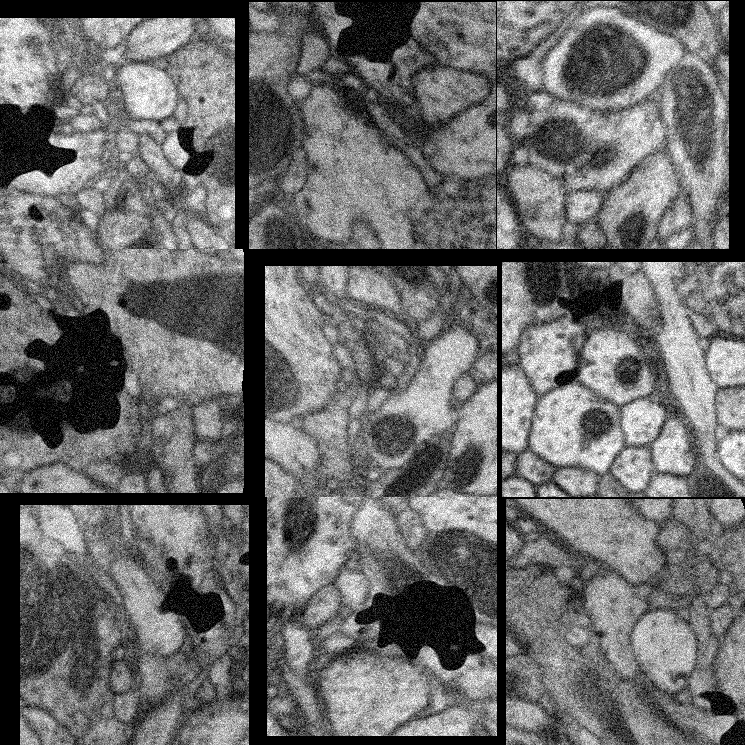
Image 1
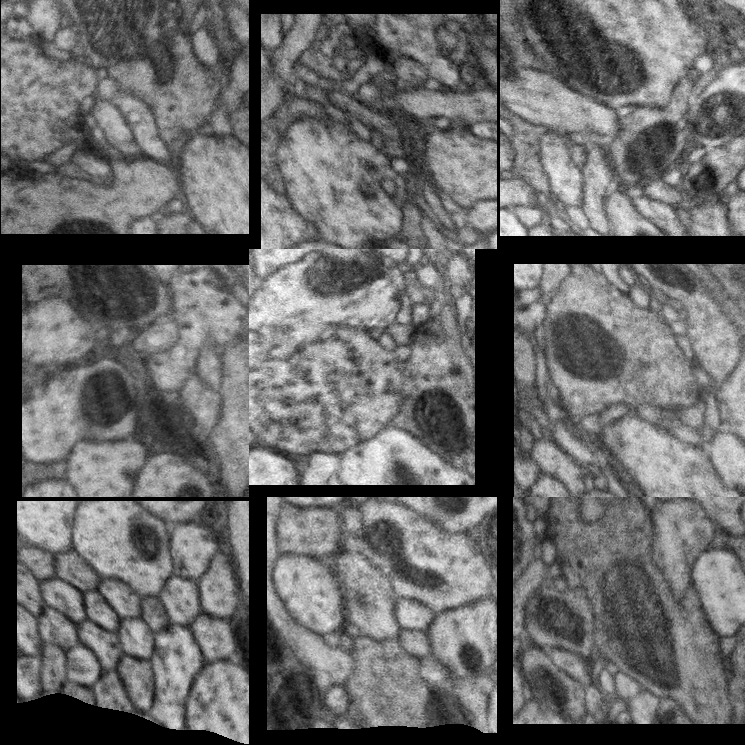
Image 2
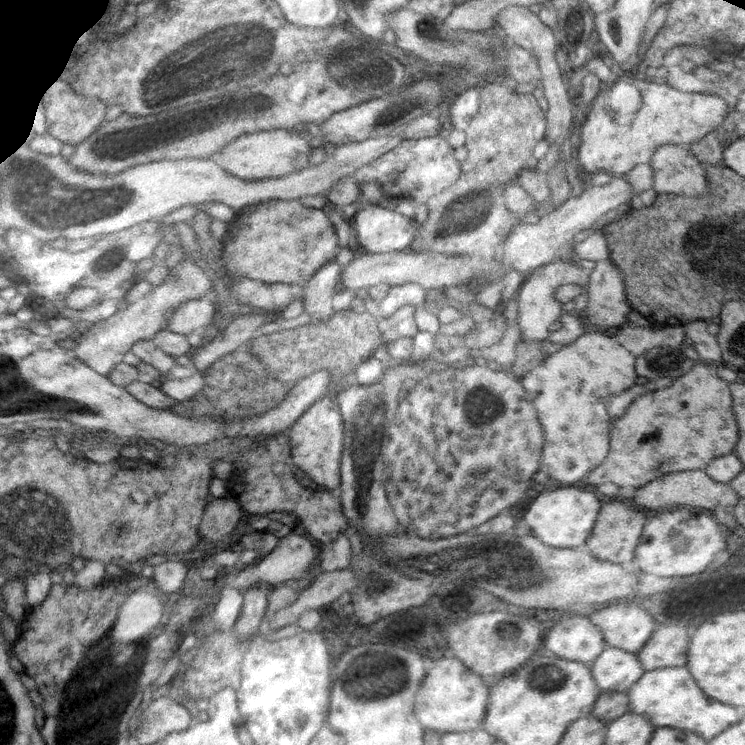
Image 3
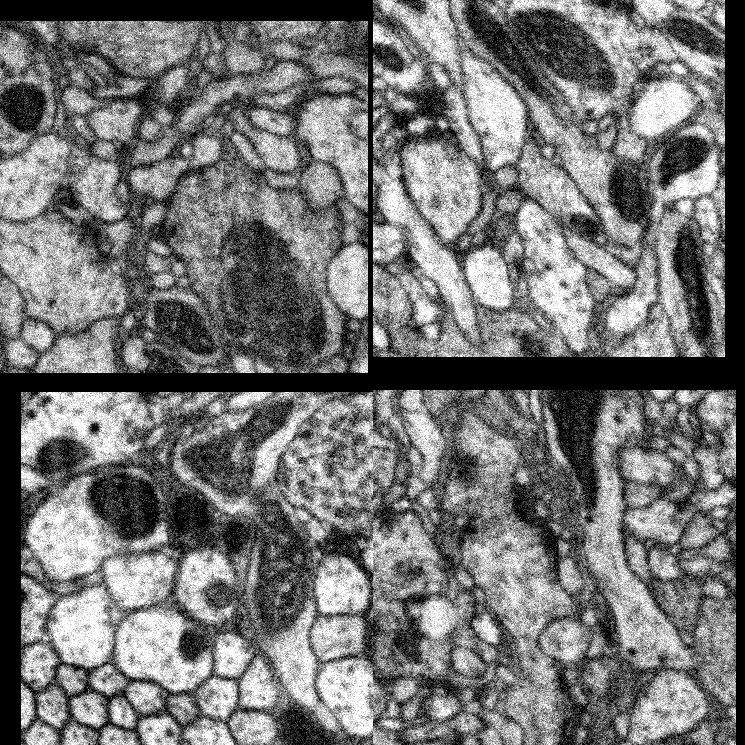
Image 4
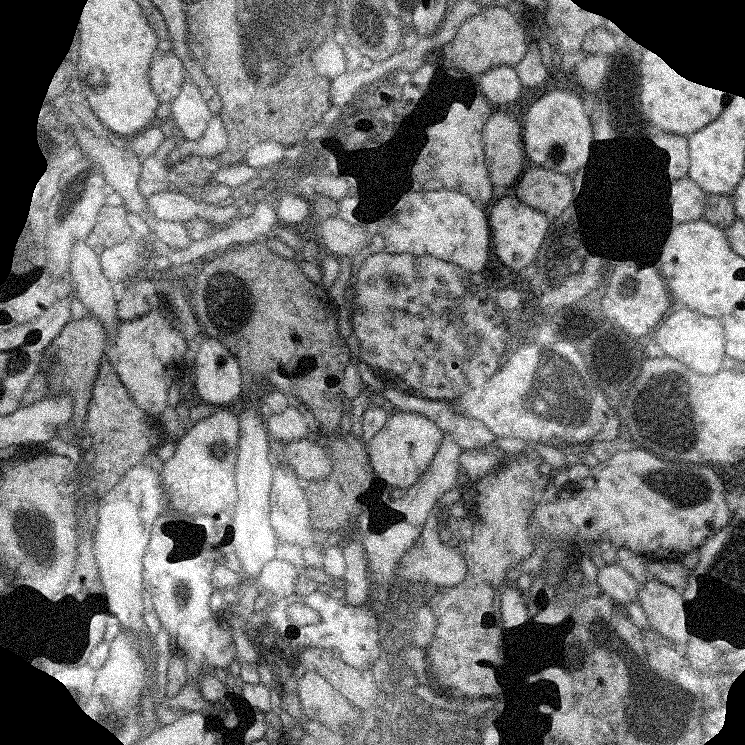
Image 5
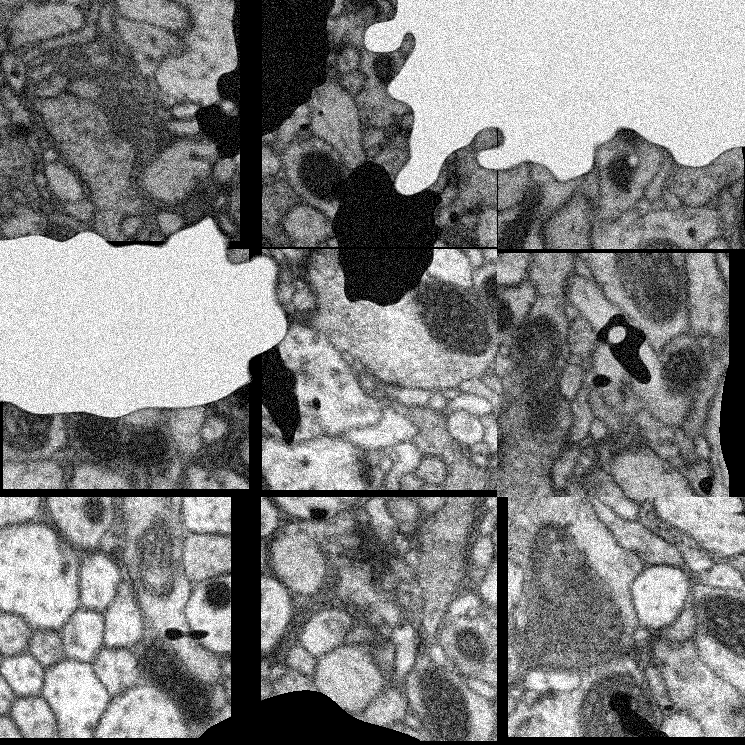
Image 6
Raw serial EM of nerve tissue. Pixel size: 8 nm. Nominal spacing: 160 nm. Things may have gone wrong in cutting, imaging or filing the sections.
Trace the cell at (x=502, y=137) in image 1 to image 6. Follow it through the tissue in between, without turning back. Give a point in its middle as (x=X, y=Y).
(x=203, y=557)

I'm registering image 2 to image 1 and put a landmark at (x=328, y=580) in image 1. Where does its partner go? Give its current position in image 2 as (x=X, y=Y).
(x=430, y=41)

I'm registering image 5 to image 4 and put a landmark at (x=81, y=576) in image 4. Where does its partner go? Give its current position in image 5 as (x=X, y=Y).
(x=735, y=372)

